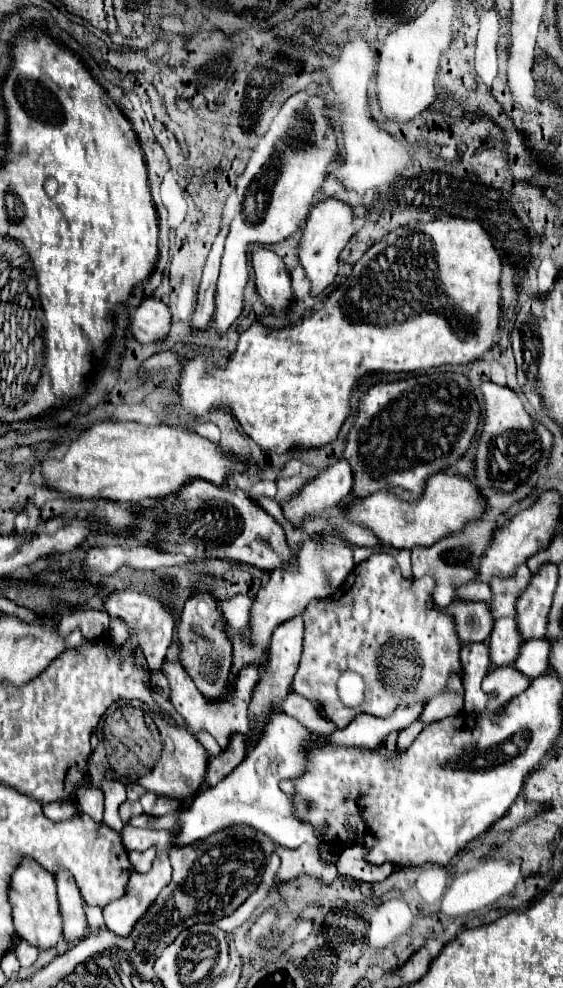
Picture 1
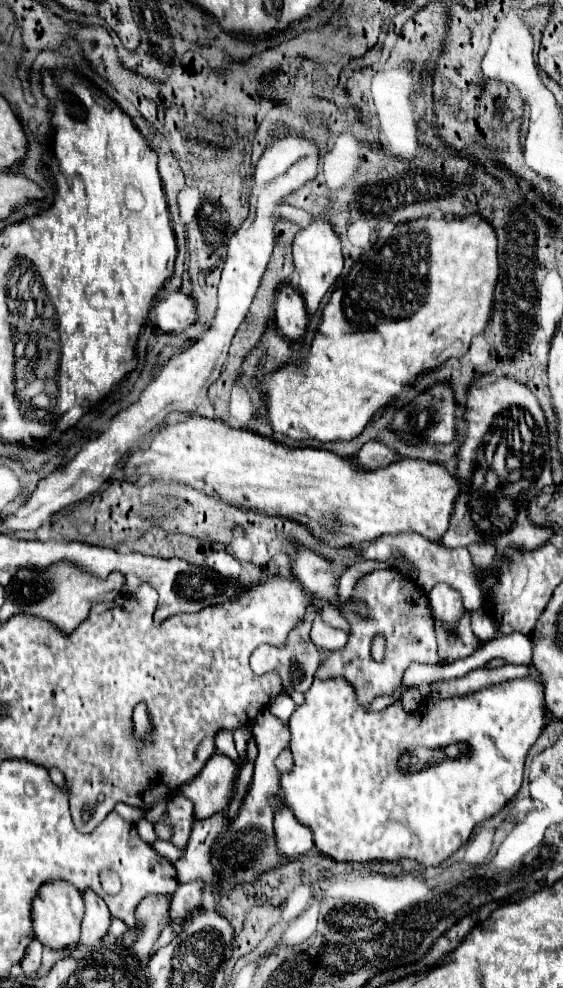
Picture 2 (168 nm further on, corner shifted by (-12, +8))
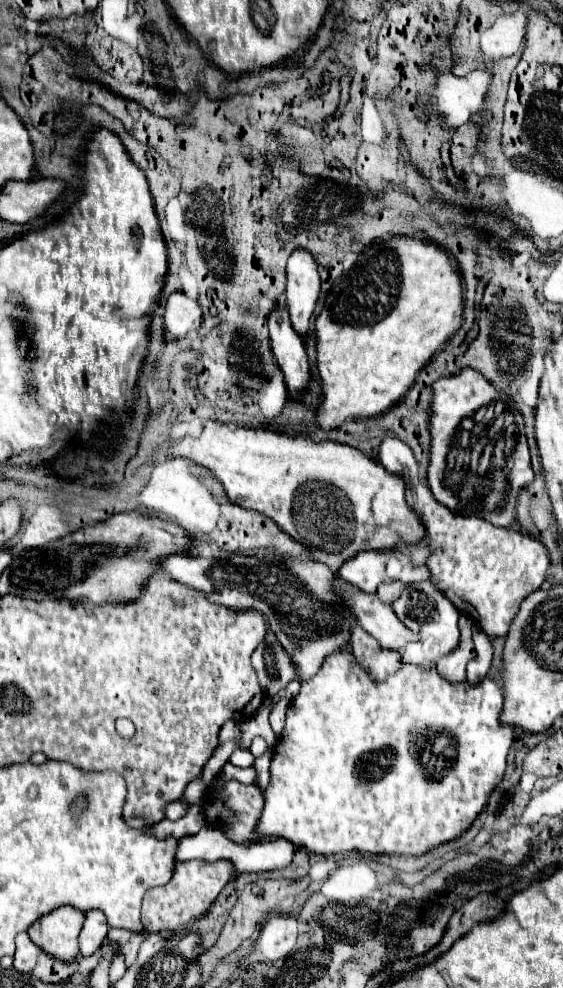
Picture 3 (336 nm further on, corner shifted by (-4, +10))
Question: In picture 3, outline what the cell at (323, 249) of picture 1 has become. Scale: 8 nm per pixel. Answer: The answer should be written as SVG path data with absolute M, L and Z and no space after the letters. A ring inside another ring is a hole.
M306 250L292 252L286 266L286 308L300 336L310 332L310 318L320 296L320 274L316 260Z

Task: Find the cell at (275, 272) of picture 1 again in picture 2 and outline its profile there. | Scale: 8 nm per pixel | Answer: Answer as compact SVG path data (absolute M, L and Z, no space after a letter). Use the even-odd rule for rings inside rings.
M284 284L276 294L276 324L290 340L302 340L308 322L304 298L290 284Z

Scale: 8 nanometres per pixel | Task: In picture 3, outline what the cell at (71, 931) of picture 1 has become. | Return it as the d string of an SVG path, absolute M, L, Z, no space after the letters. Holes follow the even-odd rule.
M100 910L86 912L86 922L80 932L82 956L92 956L96 950L100 950L102 944L106 942L106 934L108 934L106 916Z

